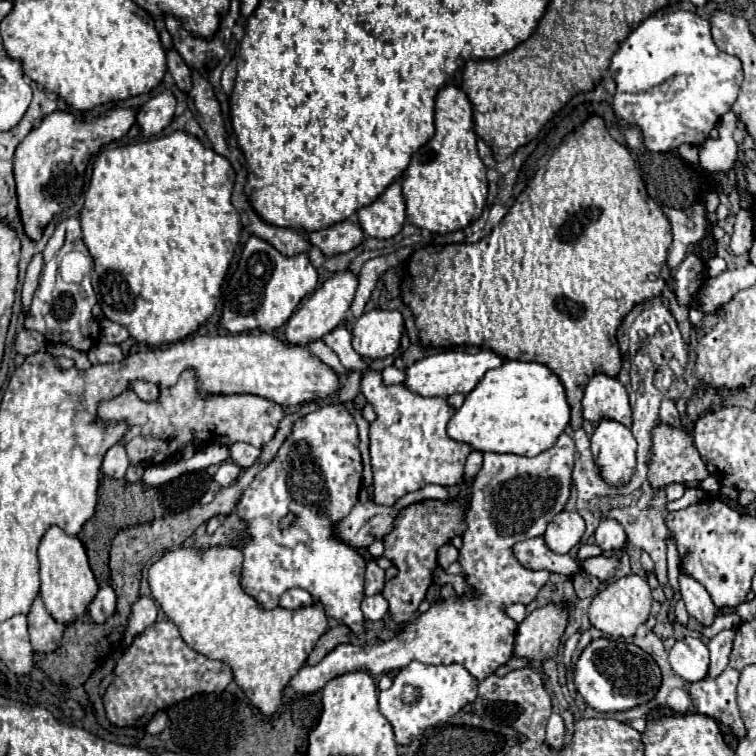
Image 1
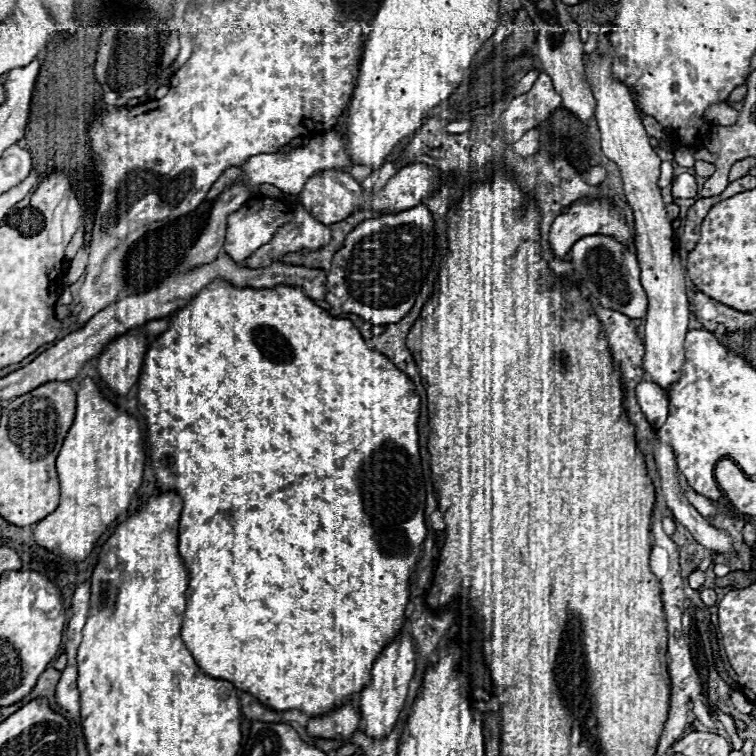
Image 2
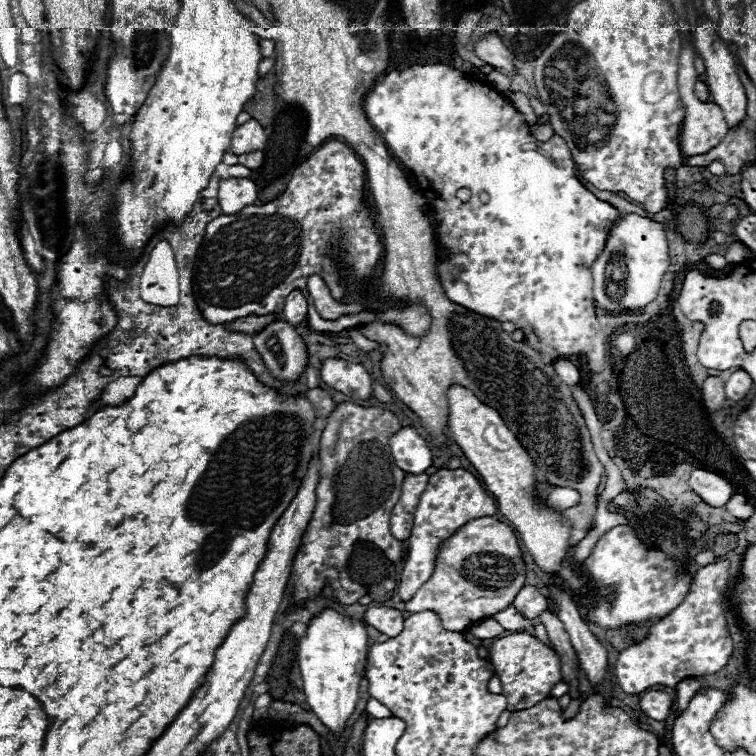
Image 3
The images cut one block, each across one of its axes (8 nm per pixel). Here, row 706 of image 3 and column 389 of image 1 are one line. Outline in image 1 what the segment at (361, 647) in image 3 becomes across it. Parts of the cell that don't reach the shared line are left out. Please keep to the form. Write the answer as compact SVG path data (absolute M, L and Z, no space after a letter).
M372 310L362 314L352 328L352 346L362 358L386 358L400 346L404 322L396 310Z

